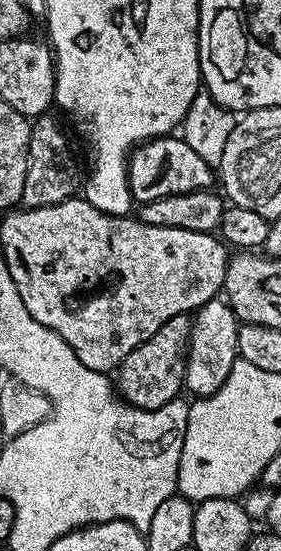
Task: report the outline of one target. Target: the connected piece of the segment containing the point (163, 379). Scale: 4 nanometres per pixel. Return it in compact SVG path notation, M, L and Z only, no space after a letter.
M186 314L165 320L161 328L145 344L137 344L117 371L117 393L128 406L140 406L143 410L156 410L176 401L184 389L183 377L187 371L187 349L191 335L191 318Z

